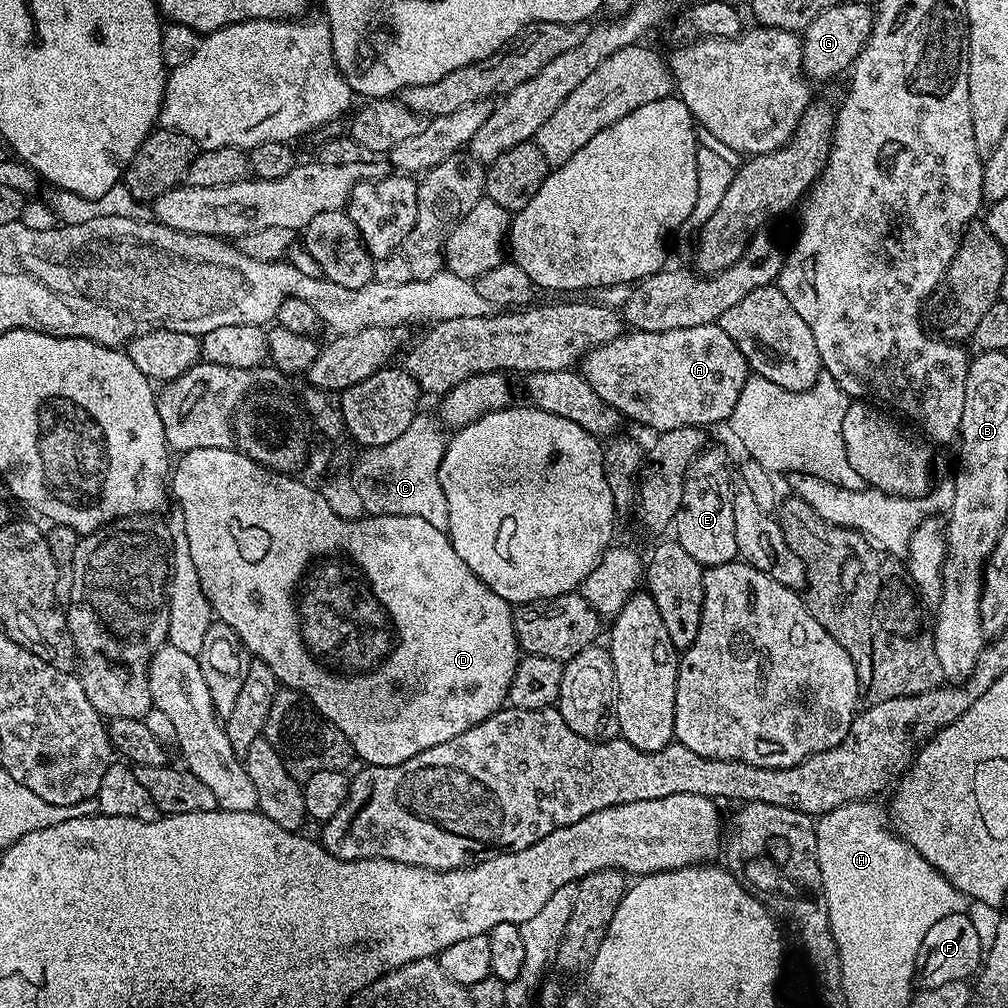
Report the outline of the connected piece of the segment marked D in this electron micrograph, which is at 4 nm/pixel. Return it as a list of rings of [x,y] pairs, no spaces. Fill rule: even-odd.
[[[235,447],[230,448],[211,448],[210,450],[190,450],[183,453],[179,457],[180,460],[175,461],[174,467],[170,472],[170,492],[176,496],[179,510],[185,515],[185,532],[187,541],[190,544],[190,555],[194,560],[194,567],[197,570],[197,576],[201,582],[201,590],[205,594],[210,607],[214,613],[215,619],[219,623],[230,626],[230,630],[234,630],[237,640],[255,659],[261,660],[273,671],[277,681],[285,688],[292,688],[296,692],[301,692],[303,696],[307,696],[308,701],[315,706],[316,709],[324,715],[334,726],[338,726],[338,730],[342,730],[342,734],[346,734],[346,738],[352,743],[353,753],[357,757],[364,759],[365,765],[377,764],[378,766],[394,766],[406,762],[410,758],[414,758],[414,754],[422,754],[422,750],[430,750],[430,746],[438,746],[438,742],[450,742],[450,738],[458,738],[458,734],[462,734],[462,730],[470,730],[470,726],[478,726],[478,722],[482,722],[486,718],[490,718],[501,708],[505,707],[508,691],[510,690],[510,682],[514,678],[514,670],[516,663],[520,661],[521,650],[520,644],[516,641],[514,634],[514,622],[512,621],[513,605],[507,604],[502,598],[498,598],[498,594],[494,594],[494,590],[490,590],[490,586],[486,586],[486,582],[482,582],[474,574],[474,570],[470,570],[470,566],[466,566],[466,562],[462,562],[462,558],[458,558],[458,550],[454,550],[452,539],[448,537],[447,532],[438,530],[438,526],[430,526],[430,522],[425,522],[423,518],[410,518],[409,516],[370,516],[363,515],[359,520],[343,520],[334,514],[334,510],[330,510],[330,502],[326,502],[323,491],[311,488],[308,484],[296,480],[295,475],[285,474],[283,472],[271,472],[269,468],[263,468],[258,462],[254,462],[250,457],[245,456],[243,452]]]

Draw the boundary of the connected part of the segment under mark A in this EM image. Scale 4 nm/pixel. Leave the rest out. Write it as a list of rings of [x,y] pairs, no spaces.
[[[719,323],[694,326],[690,329],[666,330],[664,333],[625,331],[623,336],[614,338],[614,342],[606,342],[602,346],[588,351],[578,365],[578,371],[586,382],[590,382],[590,390],[594,390],[594,394],[598,394],[598,398],[602,398],[602,402],[606,402],[614,411],[619,412],[621,417],[628,419],[629,416],[630,419],[637,420],[638,423],[645,424],[648,428],[653,428],[653,433],[656,434],[669,432],[675,428],[703,429],[704,424],[722,423],[723,425],[734,410],[735,403],[738,402],[738,396],[750,375],[750,369],[742,350],[738,350],[738,346],[734,346],[734,338],[730,338],[730,334],[726,334],[726,330],[722,330]]]

